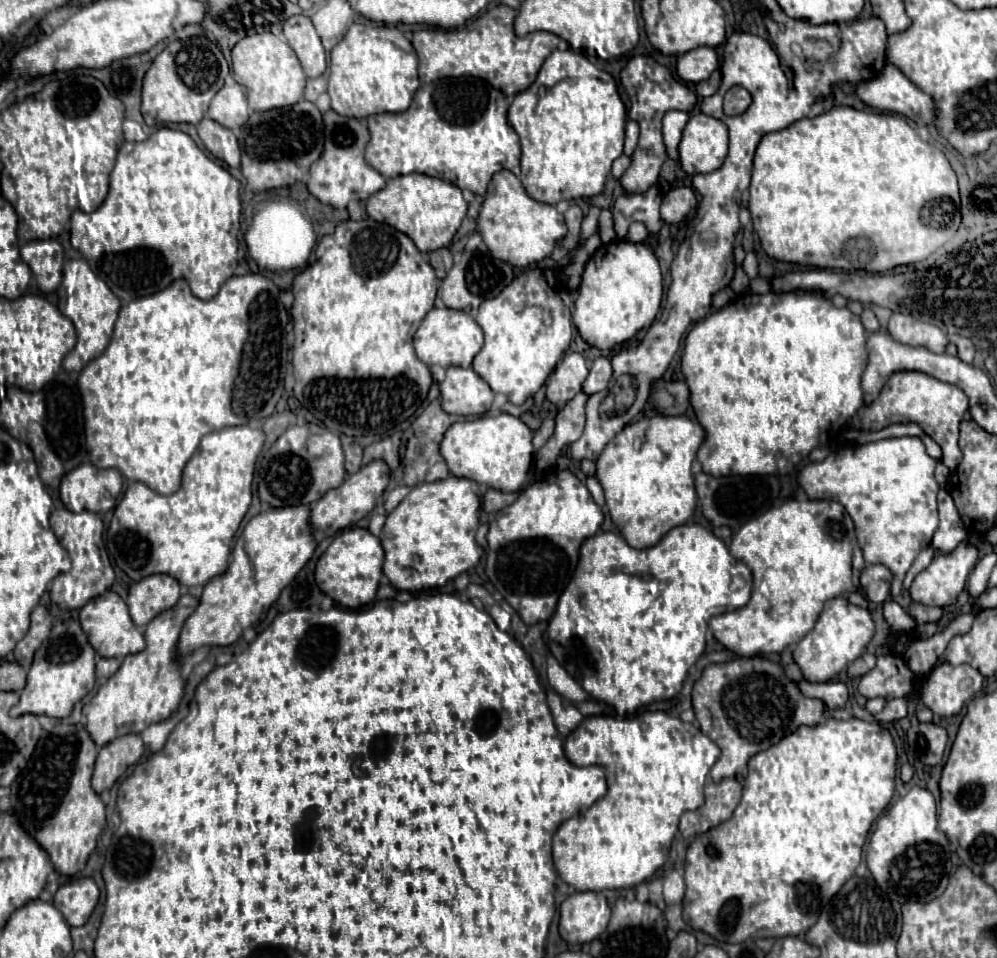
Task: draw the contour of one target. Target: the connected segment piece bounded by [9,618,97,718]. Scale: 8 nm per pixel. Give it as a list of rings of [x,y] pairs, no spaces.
[[[59,620],[49,638],[35,652],[33,666],[27,676],[27,686],[21,692],[21,700],[11,708],[11,716],[21,714],[45,714],[51,718],[67,718],[73,710],[73,704],[85,698],[95,686],[95,650],[91,648],[79,622]]]

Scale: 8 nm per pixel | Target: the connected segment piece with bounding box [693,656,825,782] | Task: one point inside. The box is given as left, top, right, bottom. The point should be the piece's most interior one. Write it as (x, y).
(754, 705)

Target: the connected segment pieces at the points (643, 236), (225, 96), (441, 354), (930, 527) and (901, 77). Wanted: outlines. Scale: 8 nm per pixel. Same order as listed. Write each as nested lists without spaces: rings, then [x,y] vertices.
[[[635,222],[635,224],[631,224],[629,234],[627,234],[625,240],[629,240],[629,242],[643,242],[643,240],[647,240],[647,238],[649,238],[649,234],[647,234],[645,226],[643,226],[641,222]]]
[[[239,84],[223,86],[211,100],[207,116],[225,128],[231,130],[241,128],[249,116],[249,106],[247,106],[247,96],[243,92],[243,86]]]
[[[433,308],[427,312],[423,318],[419,330],[413,336],[413,346],[415,354],[421,362],[427,366],[439,364],[443,368],[447,366],[463,366],[469,368],[477,352],[483,348],[483,332],[479,324],[463,310],[453,310],[453,308]]]
[[[903,436],[903,438],[887,438],[887,440],[867,442],[867,444],[856,445],[853,448],[846,446],[842,448],[841,451],[827,456],[825,462],[809,462],[809,464],[804,466],[799,472],[797,482],[800,488],[807,492],[809,498],[813,498],[813,500],[835,500],[835,502],[841,502],[841,504],[845,506],[845,510],[847,510],[849,516],[853,518],[855,532],[857,532],[857,544],[859,544],[859,548],[863,550],[865,562],[867,562],[867,564],[885,564],[887,568],[891,568],[891,572],[895,574],[895,580],[893,580],[893,584],[891,584],[891,596],[897,598],[897,596],[901,594],[901,582],[903,582],[905,572],[909,570],[909,566],[913,564],[913,560],[917,558],[917,554],[931,544],[933,532],[935,532],[935,528],[937,528],[937,492],[939,492],[939,484],[937,484],[937,480],[935,480],[935,460],[925,452],[925,446],[923,446],[921,438]]]
[[[887,64],[883,68],[883,72],[877,76],[877,78],[871,78],[871,80],[865,80],[865,82],[859,82],[857,88],[855,88],[855,94],[859,96],[859,100],[863,100],[867,106],[871,108],[879,108],[879,110],[887,110],[887,112],[895,112],[895,114],[901,114],[917,124],[931,124],[933,122],[933,100],[929,94],[921,92],[897,66],[893,64]]]

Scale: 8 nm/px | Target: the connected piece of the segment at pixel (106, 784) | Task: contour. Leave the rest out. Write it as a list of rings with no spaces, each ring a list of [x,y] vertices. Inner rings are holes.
[[[127,734],[103,746],[95,762],[93,790],[97,794],[111,790],[113,784],[125,774],[125,770],[141,760],[143,750],[145,748],[139,734]]]

